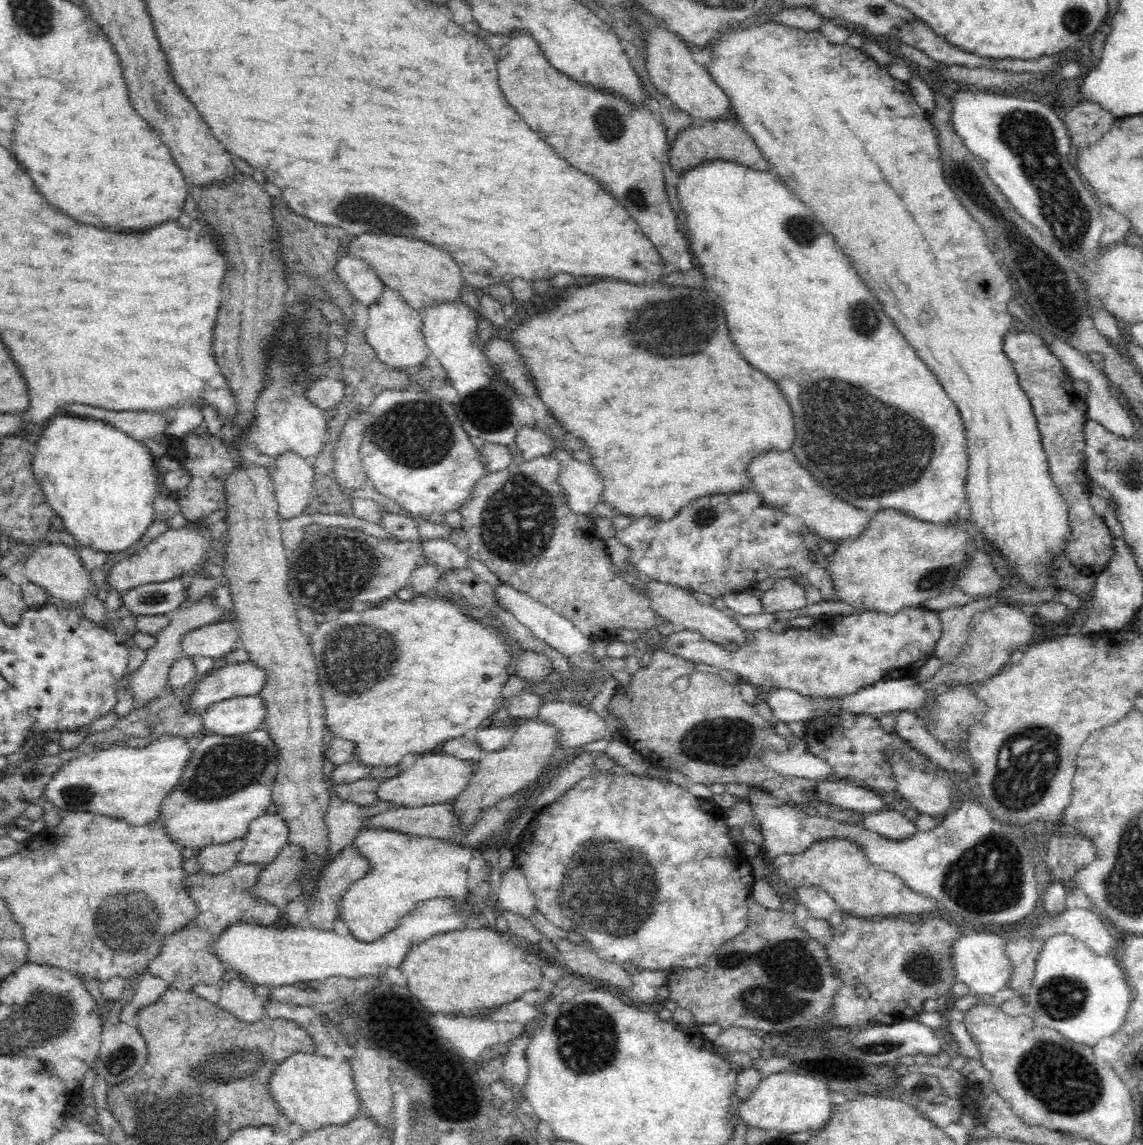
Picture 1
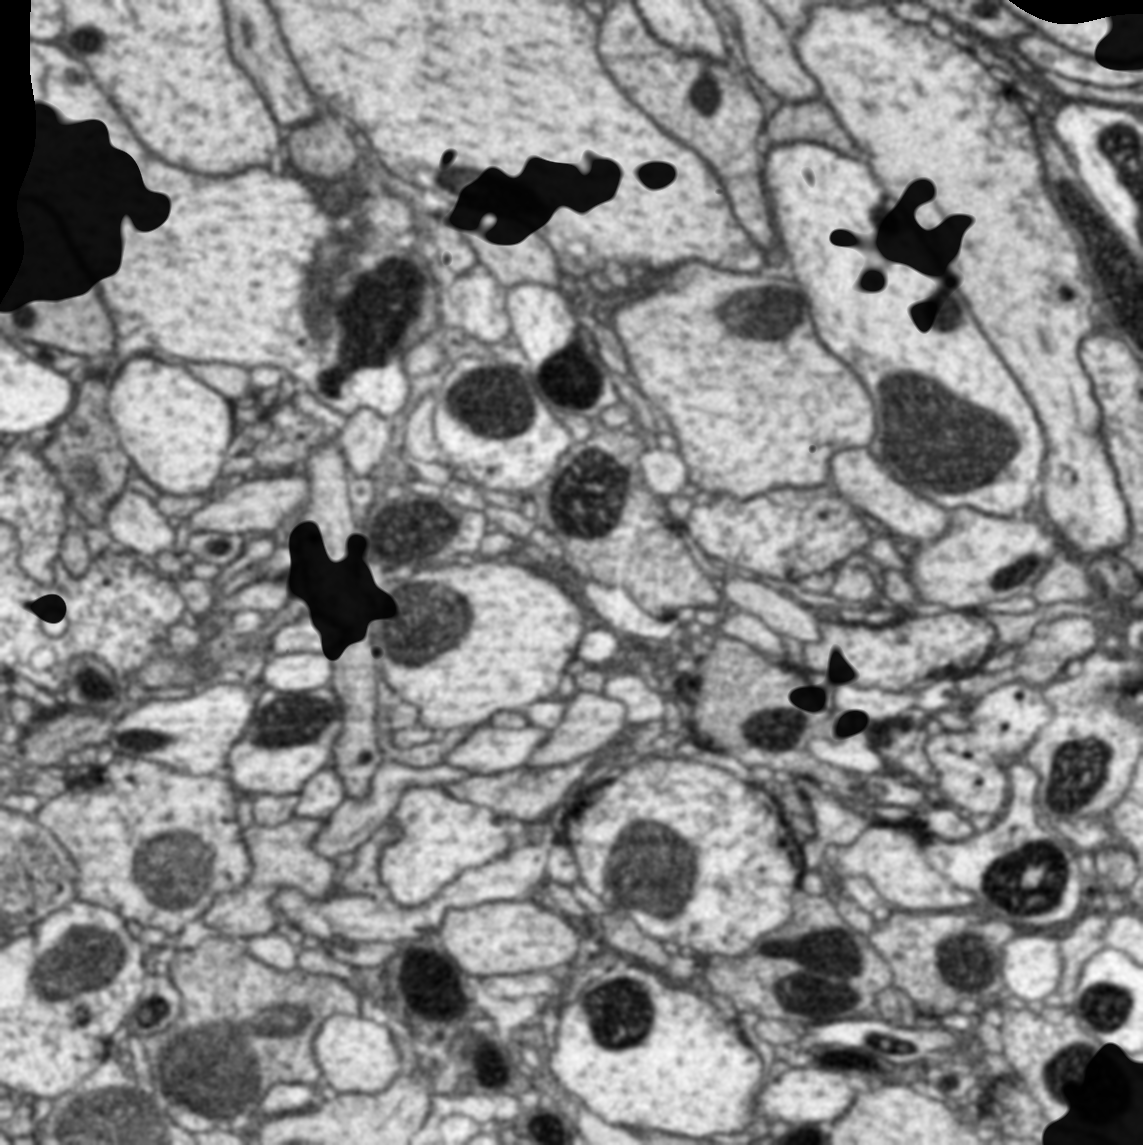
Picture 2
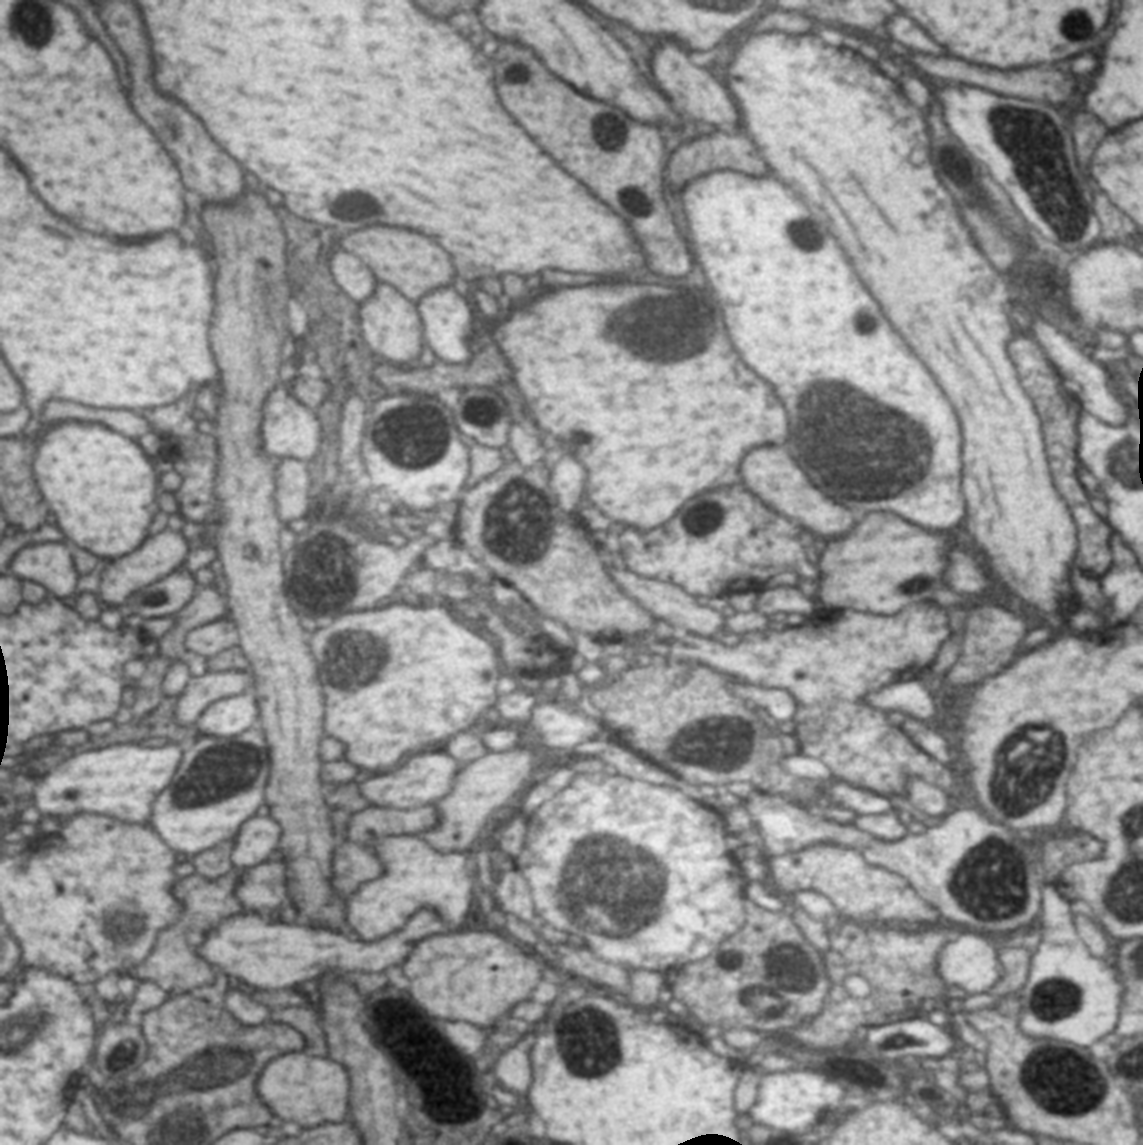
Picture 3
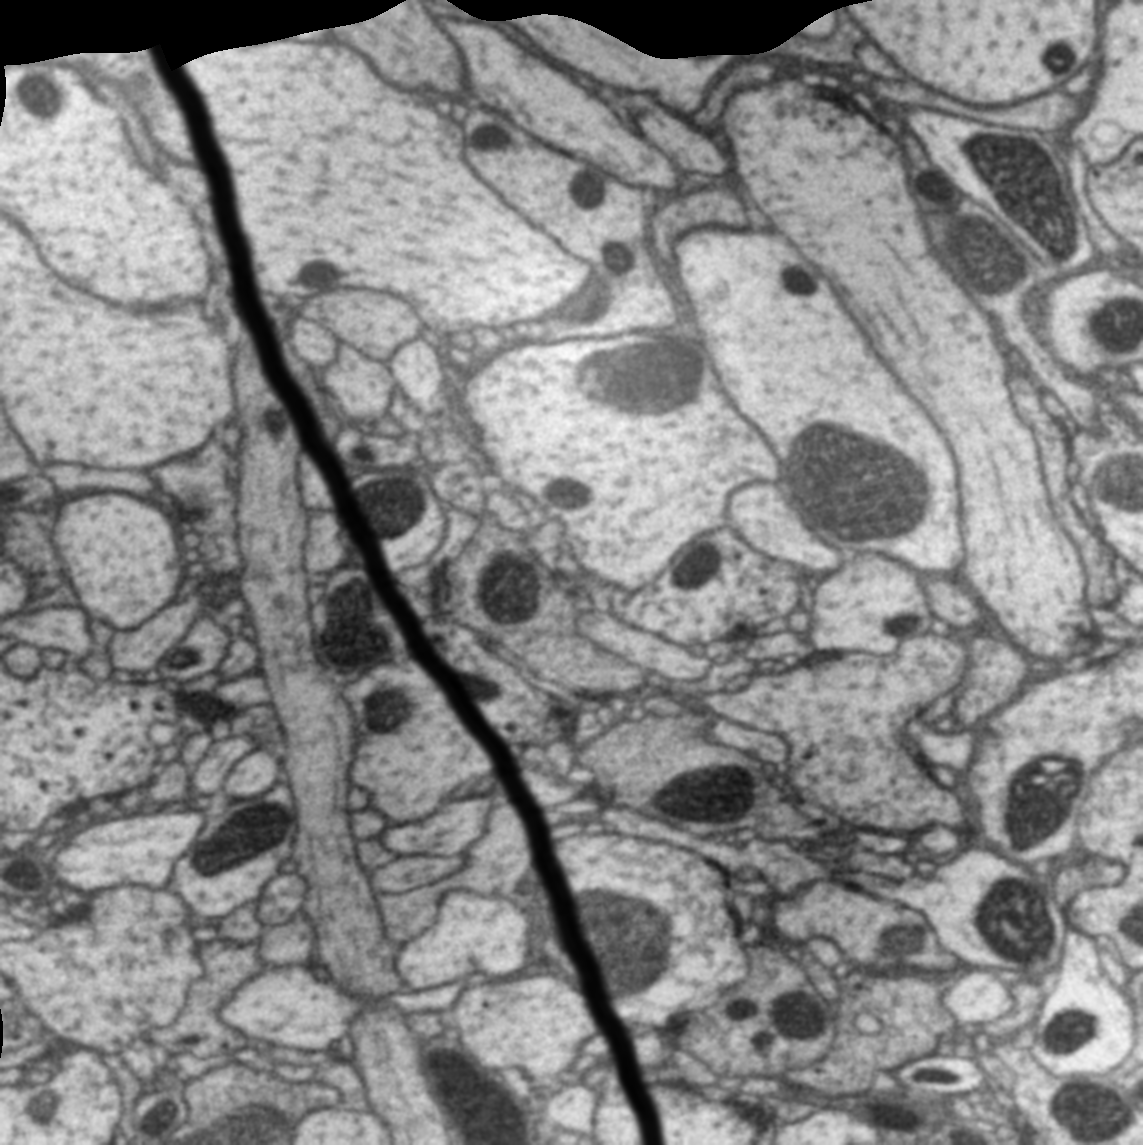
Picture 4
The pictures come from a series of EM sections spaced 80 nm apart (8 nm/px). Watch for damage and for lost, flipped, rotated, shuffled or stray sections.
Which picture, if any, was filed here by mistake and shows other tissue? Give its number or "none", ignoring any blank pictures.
none

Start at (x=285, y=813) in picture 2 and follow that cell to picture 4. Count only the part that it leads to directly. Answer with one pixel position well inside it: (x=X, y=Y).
(x=241, y=925)

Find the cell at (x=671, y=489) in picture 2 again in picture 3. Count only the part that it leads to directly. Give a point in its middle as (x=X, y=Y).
(x=568, y=479)

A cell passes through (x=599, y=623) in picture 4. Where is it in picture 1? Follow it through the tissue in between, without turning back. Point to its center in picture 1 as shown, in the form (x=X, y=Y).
(x=671, y=602)

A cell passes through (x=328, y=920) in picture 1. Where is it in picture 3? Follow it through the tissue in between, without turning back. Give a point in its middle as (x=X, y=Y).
(x=354, y=864)

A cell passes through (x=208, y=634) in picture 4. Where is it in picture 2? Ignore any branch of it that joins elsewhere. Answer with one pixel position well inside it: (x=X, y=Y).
(x=218, y=548)

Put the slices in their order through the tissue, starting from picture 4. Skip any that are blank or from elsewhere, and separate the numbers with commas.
4, 3, 1, 2

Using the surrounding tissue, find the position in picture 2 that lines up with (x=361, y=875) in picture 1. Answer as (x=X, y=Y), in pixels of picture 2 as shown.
(x=407, y=839)

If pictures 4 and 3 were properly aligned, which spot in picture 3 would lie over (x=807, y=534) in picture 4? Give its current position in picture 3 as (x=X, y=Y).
(x=809, y=493)

